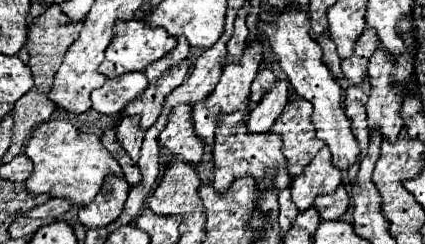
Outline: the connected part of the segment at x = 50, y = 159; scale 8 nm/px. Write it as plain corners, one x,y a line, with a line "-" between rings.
52,119
42,123
38,129
32,131
24,153
34,163
34,173
26,181
26,189
36,195
48,193
50,197
66,199
78,207
84,207
94,201
108,175
124,177
118,161
110,155
102,141
96,135
78,131
70,121

